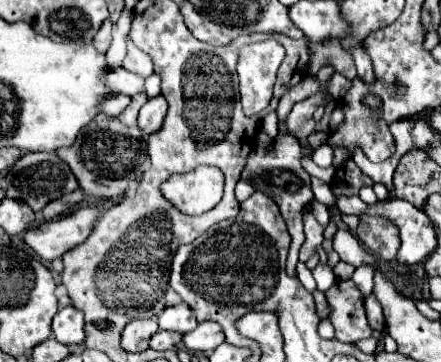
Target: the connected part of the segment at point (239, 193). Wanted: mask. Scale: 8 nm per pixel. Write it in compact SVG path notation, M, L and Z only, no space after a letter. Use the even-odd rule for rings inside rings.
M239 181L237 183L237 187L235 187L235 197L237 197L237 201L241 203L241 201L245 201L247 197L251 197L251 193L255 193L255 187L251 185L251 183L247 183L247 181Z

